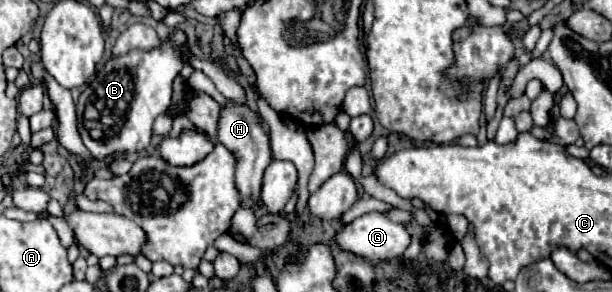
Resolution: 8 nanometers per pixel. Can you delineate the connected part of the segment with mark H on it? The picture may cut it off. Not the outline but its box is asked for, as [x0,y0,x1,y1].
[216,100,272,210]

